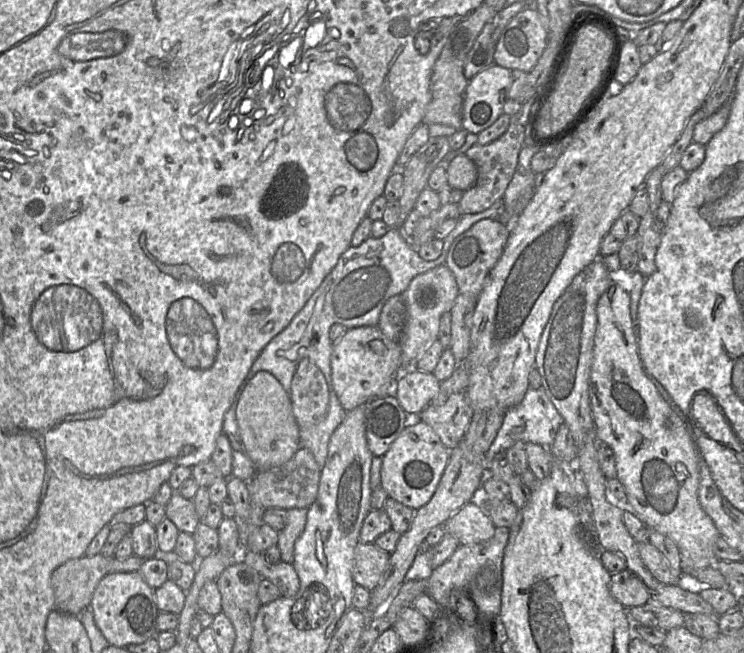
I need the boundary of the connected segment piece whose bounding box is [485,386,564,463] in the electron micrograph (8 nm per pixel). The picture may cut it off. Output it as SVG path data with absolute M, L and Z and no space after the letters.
M529 386L523 400L517 406L506 410L502 425L485 453L486 463L492 461L498 454L505 454L505 451L517 442L524 444L532 442L551 447L562 423L564 423L564 418L546 395L544 389L542 387L533 389Z

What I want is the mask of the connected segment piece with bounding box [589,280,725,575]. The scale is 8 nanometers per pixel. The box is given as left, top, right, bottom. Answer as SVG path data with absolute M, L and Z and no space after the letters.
M610 280L610 285L608 289L601 295L601 297L598 300L597 303L597 330L594 338L594 349L593 349L593 362L591 366L591 374L590 374L590 385L589 385L589 398L590 398L590 404L592 408L592 415L595 423L596 428L596 436L600 443L607 444L610 446L615 454L616 459L616 470L617 470L617 479L620 480L622 485L624 486L625 492L626 492L626 503L624 507L632 511L649 529L657 530L667 536L669 536L678 546L680 554L681 554L681 571L682 575L692 575L693 571L696 571L697 569L705 568L705 567L714 567L716 561L725 561L725 560L718 560L715 557L714 554L714 545L718 537L720 536L713 520L707 515L707 513L703 510L703 508L700 505L699 498L698 498L698 489L699 489L699 481L700 481L700 472L699 472L699 460L700 455L697 450L693 435L688 427L687 421L684 419L682 415L679 415L677 411L667 402L667 400L664 398L663 395L660 394L659 390L655 386L655 384L652 382L652 380L647 375L647 372L643 368L643 362L640 359L639 356L639 346L638 346L638 340L636 336L635 327L632 322L631 313L630 313L630 293L626 292L621 286Z

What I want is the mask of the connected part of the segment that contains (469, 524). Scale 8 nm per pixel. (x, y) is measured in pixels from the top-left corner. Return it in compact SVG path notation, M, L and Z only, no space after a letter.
M469 502L445 522L445 532L454 535L460 545L477 544L494 536L495 525L479 505Z

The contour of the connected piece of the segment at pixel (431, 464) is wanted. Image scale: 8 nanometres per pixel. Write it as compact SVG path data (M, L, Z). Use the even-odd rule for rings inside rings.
M427 423L409 424L382 456L380 485L388 497L417 510L434 495L448 464L450 451Z

